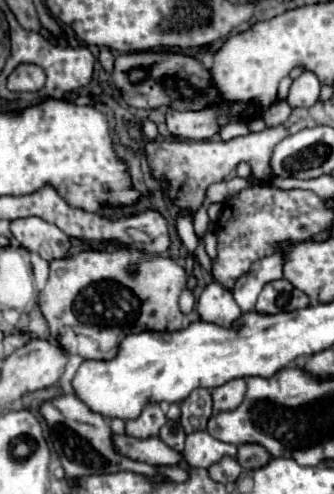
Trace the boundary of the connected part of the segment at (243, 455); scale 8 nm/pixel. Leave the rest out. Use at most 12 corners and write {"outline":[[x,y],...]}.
{"outline":[[260,444],[238,446],[236,460],[244,470],[262,468],[272,456]]}

